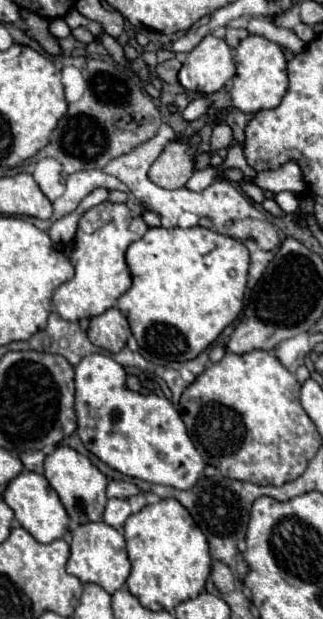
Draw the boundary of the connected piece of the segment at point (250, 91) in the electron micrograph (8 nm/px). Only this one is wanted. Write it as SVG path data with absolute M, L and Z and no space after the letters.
M248 35L236 47L236 77L232 85L232 105L244 113L256 113L260 109L276 109L288 87L286 57L282 49L260 35Z

